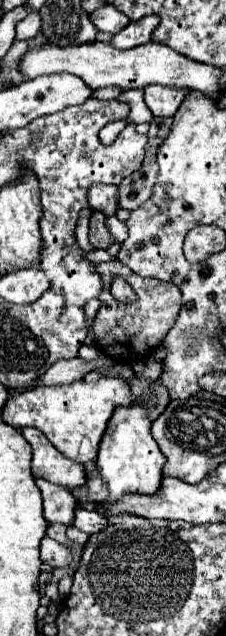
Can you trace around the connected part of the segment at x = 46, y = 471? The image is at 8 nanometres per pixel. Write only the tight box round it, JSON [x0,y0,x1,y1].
[22,428,86,490]

